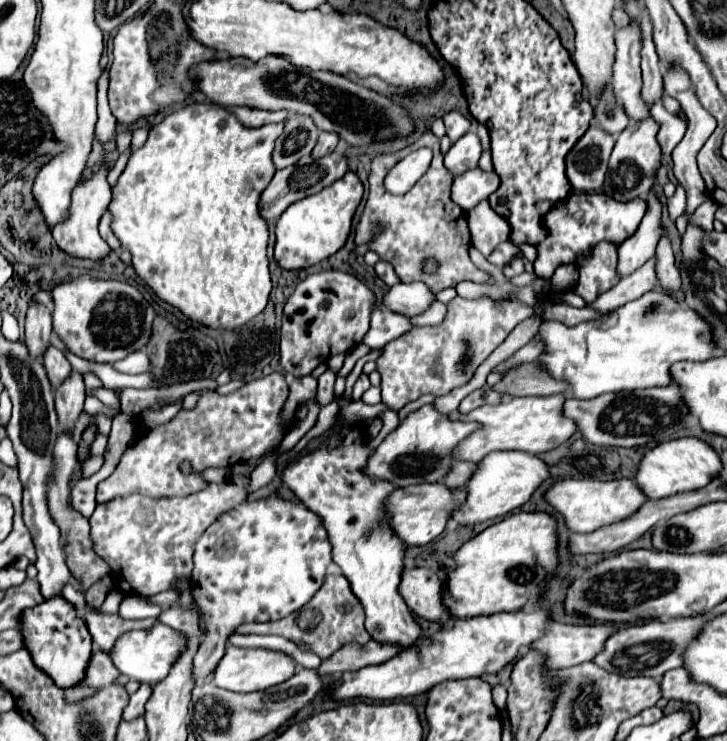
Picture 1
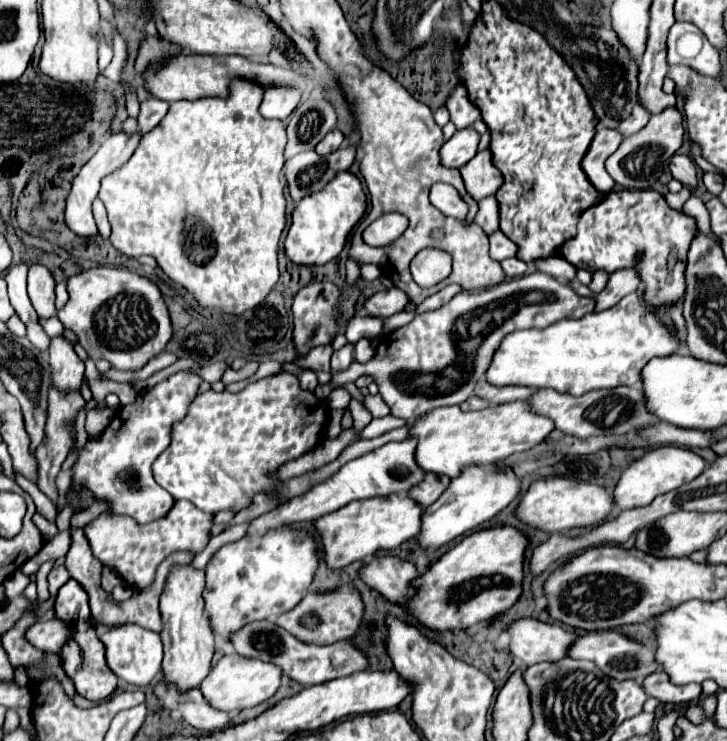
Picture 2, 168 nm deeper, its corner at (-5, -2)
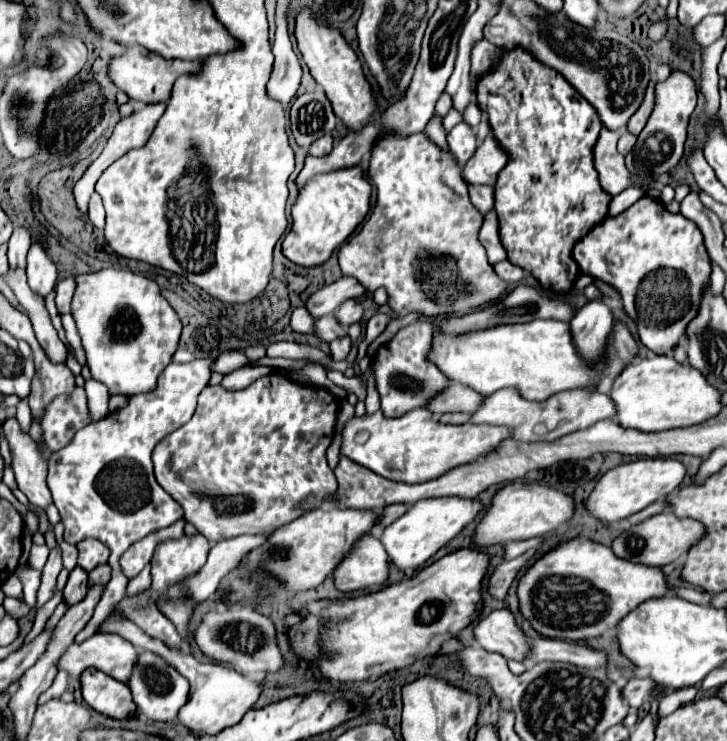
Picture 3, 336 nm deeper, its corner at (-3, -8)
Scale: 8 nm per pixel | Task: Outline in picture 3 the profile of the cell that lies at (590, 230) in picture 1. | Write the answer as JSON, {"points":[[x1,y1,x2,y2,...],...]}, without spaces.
{"points":[[643,196,631,208,617,216,605,216,605,220,591,228,591,232,577,242,573,256,579,264,579,270,587,276,599,278,619,290,623,298,625,312,637,322,639,340,653,350,655,354,665,354,669,348,679,344,679,338,685,336,685,326,697,314,697,302,701,296,701,288,709,280,711,266,709,254,705,252,703,236,691,220,681,214,671,214,661,206,663,202]]}

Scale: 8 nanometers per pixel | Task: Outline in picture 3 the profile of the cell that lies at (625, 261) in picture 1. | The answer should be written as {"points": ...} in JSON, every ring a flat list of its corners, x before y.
{"points":[[601,298,587,302,575,314,575,318,571,320,571,332,585,360,593,362,603,354,607,336,611,332,611,324,613,324,613,312]]}

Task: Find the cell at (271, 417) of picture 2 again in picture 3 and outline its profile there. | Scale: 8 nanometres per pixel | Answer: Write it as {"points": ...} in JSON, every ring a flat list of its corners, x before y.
{"points":[[271,372,237,392,207,386,199,394,199,406,193,418,155,446,155,478,159,486,181,504,185,520,211,544,239,534,275,530,295,520,305,510,319,508,321,500,337,490,335,474,325,458,325,450,333,440,337,412,339,398,335,394,317,386,299,386,281,372]]}

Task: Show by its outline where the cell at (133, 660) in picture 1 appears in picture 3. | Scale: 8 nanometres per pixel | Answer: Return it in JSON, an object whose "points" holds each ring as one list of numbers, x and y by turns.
{"points":[[93,634,83,644,71,644,59,660,59,668,75,678,79,678,85,668,97,668,125,684,135,666,135,646,117,634]]}

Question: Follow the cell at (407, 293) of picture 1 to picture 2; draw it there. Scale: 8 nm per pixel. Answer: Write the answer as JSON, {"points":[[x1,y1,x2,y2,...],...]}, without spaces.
{"points":[[391,288,391,290,383,290,383,292,377,292,371,298,367,298,363,302,363,308,369,316,387,318,395,312,401,312,407,302,409,302,409,298,399,288]]}

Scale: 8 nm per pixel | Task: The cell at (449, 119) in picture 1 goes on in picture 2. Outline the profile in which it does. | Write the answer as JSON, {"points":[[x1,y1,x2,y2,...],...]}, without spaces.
{"points":[[459,80,455,84,455,88,451,90,451,94,447,96,447,108,451,112,451,122,461,130,467,126,473,126,473,122,477,118,481,118,477,106,471,104,469,96,467,96,467,88,463,86,463,82]]}

